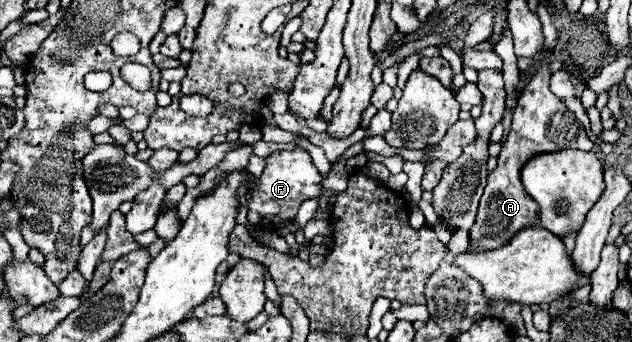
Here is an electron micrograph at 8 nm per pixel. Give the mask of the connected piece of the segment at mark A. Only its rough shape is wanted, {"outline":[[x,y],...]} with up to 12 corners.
{"outline":[[549,50],[523,90],[475,224],[444,260],[505,246],[539,222],[533,156],[595,146],[549,90]]}

